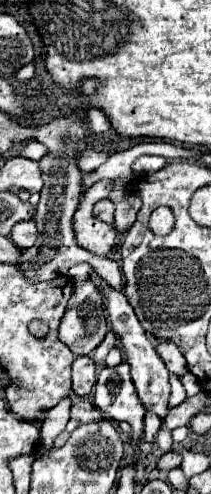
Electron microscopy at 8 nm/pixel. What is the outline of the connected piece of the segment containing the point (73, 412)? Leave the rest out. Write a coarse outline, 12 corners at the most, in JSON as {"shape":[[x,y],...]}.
{"shape":[[90,398],[76,400],[70,409],[66,430],[54,440],[64,446],[74,428],[102,420]]}

